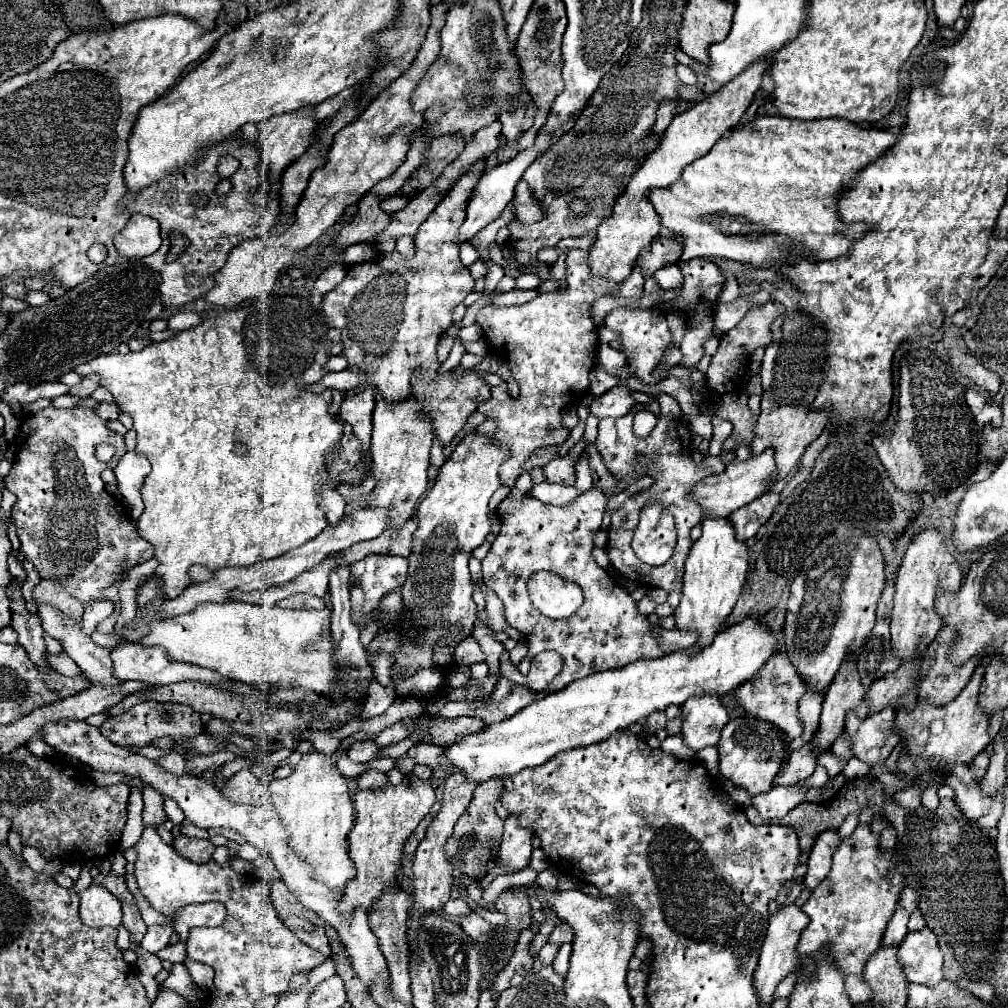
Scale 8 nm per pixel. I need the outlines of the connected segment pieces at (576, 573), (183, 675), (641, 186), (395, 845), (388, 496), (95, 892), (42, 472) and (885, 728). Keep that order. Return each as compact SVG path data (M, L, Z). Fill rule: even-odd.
M515 487L511 489L511 493L501 501L501 505L497 507L497 515L501 521L501 533L497 535L497 539L491 545L491 551L487 553L487 557L481 561L483 565L483 581L489 589L495 591L495 595L503 601L505 605L505 617L509 621L511 627L515 627L519 633L523 633L525 641L529 643L529 651L525 658L523 658L517 668L519 671L526 675L530 669L531 659L545 649L553 649L563 657L563 675L559 675L545 691L541 693L533 693L529 691L527 686L520 687L519 685L501 677L495 691L491 693L491 705L481 705L479 699L475 701L449 701L437 715L439 717L479 717L483 719L487 725L507 719L509 715L517 713L519 709L527 707L529 703L533 703L535 699L543 699L549 693L561 691L563 687L567 687L569 683L581 679L581 677L589 677L593 673L599 671L609 671L609 669L617 669L629 663L635 663L639 659L657 659L663 657L665 653L659 649L657 639L651 635L651 623L647 621L647 617L637 613L637 603L631 599L631 595L626 589L617 584L605 569L601 569L595 561L593 561L593 533L597 529L601 529L601 521L605 515L605 495L599 489L591 489L587 493L581 493L573 503L565 505L565 507L553 507L553 505L545 505L541 501L537 501L533 495L529 493L521 493ZM547 569L551 573L561 575L567 581L573 581L577 585L581 585L583 593L585 593L585 601L583 605L569 617L569 619L547 619L545 615L541 615L529 601L527 595L527 579L531 573Z
M119 643L117 647L111 649L111 661L113 661L113 673L123 679L123 681L143 681L149 685L167 685L167 683L177 683L177 681L199 681L199 683L211 683L211 687L219 687L223 683L229 683L229 679L221 679L217 671L209 671L205 667L189 665L189 663L177 663L175 659L169 659L167 651L163 647L141 647L137 643L125 645Z
M757 63L757 67L749 67L749 71L745 71L745 75L739 75L737 79L733 79L733 83L727 83L725 87L711 93L707 99L695 103L693 107L689 107L687 111L683 111L681 115L677 115L671 121L671 125L667 127L667 131L661 139L659 149L647 157L647 161L641 165L641 169L629 179L625 193L621 193L617 197L613 215L597 227L597 239L591 245L589 259L587 259L593 277L605 277L615 283L621 283L629 277L629 273L635 267L637 255L651 245L651 241L657 237L657 233L661 229L659 215L655 213L649 199L645 197L647 189L669 187L671 183L675 183L685 165L707 155L709 149L727 131L731 131L739 123L739 119L751 105L757 89L761 87L761 77L767 67L769 67L769 63Z
M407 777L401 785L385 785L377 791L357 791L355 809L357 819L349 833L349 855L355 861L357 877L347 883L345 897L341 899L341 911L353 911L353 907L373 907L381 897L385 887L397 887L397 871L401 869L403 845L419 825L419 821L429 813L435 803L435 791L429 781Z
M377 395L377 405L373 413L373 433L371 433L371 475L377 485L367 499L367 507L385 507L389 511L389 529L401 529L413 515L419 497L427 489L427 467L431 449L431 423L421 411L421 405L409 397L401 403L385 403Z
M89 885L85 891L79 893L81 897L81 921L89 927L119 927L121 925L121 903L113 893L109 893L103 885Z
M47 407L31 415L27 423L21 424L18 436L18 442L25 443L19 443L17 461L9 471L9 475L5 477L5 485L17 497L11 515L17 529L17 537L21 541L19 549L25 553L25 557L33 563L35 571L43 579L39 585L33 587L35 607L45 603L57 607L57 611L69 615L69 619L81 621L85 611L83 607L95 601L107 601L101 593L105 587L111 587L117 581L121 581L123 573L133 565L145 563L147 559L153 557L151 545L137 537L125 507L113 495L105 493L105 483L99 477L103 469L115 469L123 453L126 453L123 437L109 431L105 421L101 421L93 413L93 409L55 409L55 407ZM99 443L109 443L115 448L115 457L109 463L101 463L95 457L95 447ZM51 579L63 585L77 599L73 599L63 587L59 587Z
M885 709L867 719L859 719L855 713L847 715L845 731L853 757L861 759L869 767L885 763L891 751L899 743L899 735L893 731L895 711Z

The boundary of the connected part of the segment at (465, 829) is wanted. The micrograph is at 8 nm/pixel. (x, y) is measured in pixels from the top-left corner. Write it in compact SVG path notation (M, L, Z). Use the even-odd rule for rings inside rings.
M489 779L489 783L481 783L473 793L471 805L455 823L453 835L445 843L445 855L453 863L453 867L477 881L487 877L489 871L497 863L499 843L501 843L501 835L503 835L503 821L495 813L495 803L499 801L501 791L503 791L501 779Z

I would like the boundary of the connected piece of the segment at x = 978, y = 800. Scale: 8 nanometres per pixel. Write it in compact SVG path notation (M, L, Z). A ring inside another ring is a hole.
M949 775L945 779L947 785L951 785L957 793L957 803L961 805L963 813L967 819L979 819L981 815L985 815L991 807L991 797L983 797L981 795L981 787L975 785L975 787L965 787L955 775Z

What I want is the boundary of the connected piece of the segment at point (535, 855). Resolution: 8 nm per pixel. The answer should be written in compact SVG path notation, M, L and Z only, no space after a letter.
M534 849L531 855L531 861L529 867L535 870L537 873L544 871L550 865L548 857L545 855L542 849Z

